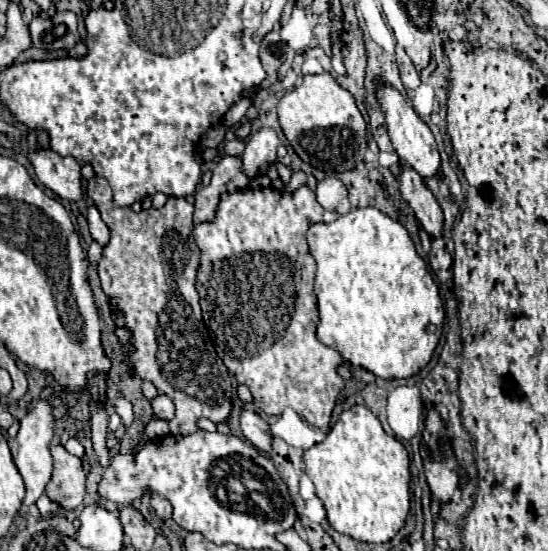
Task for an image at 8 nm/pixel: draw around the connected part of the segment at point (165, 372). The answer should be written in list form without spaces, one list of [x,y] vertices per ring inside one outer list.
[[[95,176],[95,178],[91,178],[91,180],[87,182],[87,196],[89,196],[89,198],[93,200],[93,204],[99,208],[101,218],[103,218],[103,222],[107,224],[107,228],[109,228],[109,232],[111,232],[111,240],[109,240],[109,244],[103,248],[103,256],[101,256],[101,262],[99,262],[99,278],[101,278],[101,288],[103,288],[103,292],[109,296],[109,302],[115,300],[115,308],[119,308],[119,316],[113,314],[113,322],[115,322],[115,324],[127,324],[127,328],[131,328],[133,344],[135,344],[135,348],[131,350],[131,364],[133,364],[137,376],[141,376],[143,380],[153,382],[159,392],[167,394],[167,396],[173,400],[177,414],[175,414],[175,418],[169,422],[171,434],[183,434],[183,436],[185,436],[185,434],[195,432],[195,430],[197,430],[197,424],[195,424],[195,422],[197,422],[197,418],[201,418],[201,416],[213,420],[213,422],[225,422],[227,416],[229,416],[229,412],[231,412],[231,378],[229,378],[229,372],[227,372],[227,368],[223,366],[221,358],[215,354],[213,342],[209,340],[207,328],[205,328],[203,318],[201,318],[199,294],[197,294],[197,290],[195,290],[197,268],[199,268],[199,248],[197,248],[197,244],[195,244],[195,240],[193,240],[193,210],[195,210],[193,204],[191,204],[189,200],[185,200],[185,198],[169,198],[169,200],[165,202],[165,206],[159,208],[159,210],[149,208],[149,210],[133,212],[131,208],[117,208],[117,206],[113,206],[113,196],[111,196],[111,188],[109,188],[107,180],[103,180],[103,178],[99,178],[99,176]]]

